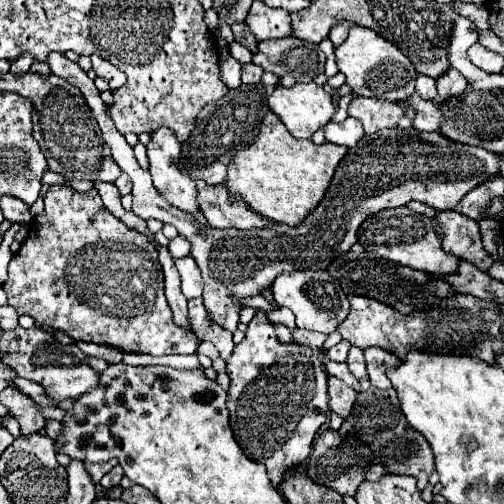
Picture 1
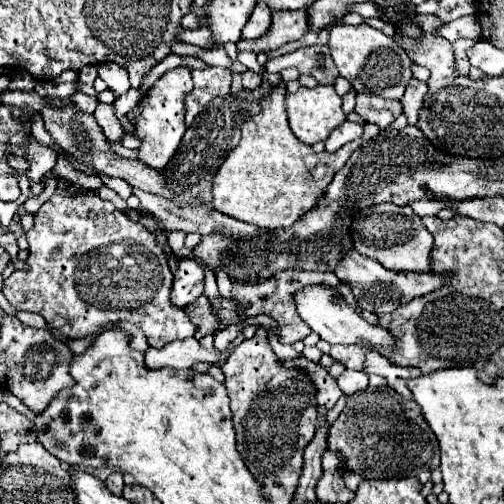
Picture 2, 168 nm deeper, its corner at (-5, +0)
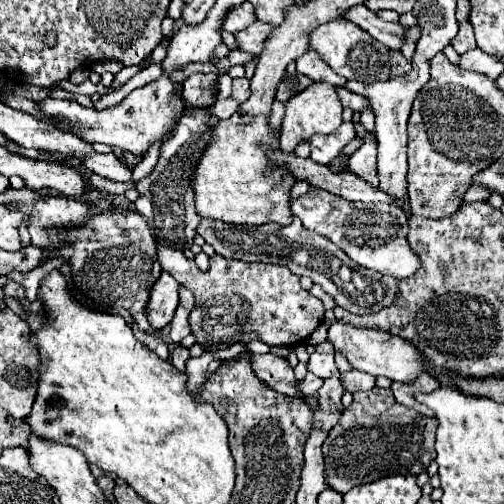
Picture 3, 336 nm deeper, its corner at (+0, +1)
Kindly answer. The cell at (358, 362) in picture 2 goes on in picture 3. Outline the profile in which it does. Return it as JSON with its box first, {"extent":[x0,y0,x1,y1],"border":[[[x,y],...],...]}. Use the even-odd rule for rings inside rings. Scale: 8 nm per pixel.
{"extent":[309,353,339,379],"border":[[[313,353],[309,359],[309,371],[315,373],[319,379],[327,379],[331,375],[335,375],[339,369],[335,365],[333,355],[321,355],[321,353]]]}

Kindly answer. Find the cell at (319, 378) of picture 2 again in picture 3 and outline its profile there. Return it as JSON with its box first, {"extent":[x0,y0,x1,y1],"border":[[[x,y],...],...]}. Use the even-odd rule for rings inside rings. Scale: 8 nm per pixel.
{"extent":[251,355,303,397],"border":[[[251,355],[251,367],[253,373],[273,391],[285,393],[285,395],[299,395],[303,397],[301,391],[297,391],[297,379],[293,375],[293,367],[289,365],[287,359],[277,357],[277,355]]]}

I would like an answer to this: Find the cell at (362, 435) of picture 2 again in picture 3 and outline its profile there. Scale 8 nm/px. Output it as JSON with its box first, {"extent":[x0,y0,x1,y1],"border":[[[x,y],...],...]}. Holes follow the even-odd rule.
{"extent":[323,389,435,493],"border":[[[371,389],[367,393],[353,393],[353,403],[343,409],[343,417],[331,437],[323,443],[325,483],[337,493],[371,483],[389,475],[419,475],[435,459],[435,417],[423,417],[409,407],[395,401],[391,389]]]}

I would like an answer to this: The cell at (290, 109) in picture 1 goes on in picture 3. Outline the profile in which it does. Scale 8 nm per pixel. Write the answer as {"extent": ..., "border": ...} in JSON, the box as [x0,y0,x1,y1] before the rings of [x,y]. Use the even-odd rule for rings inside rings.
{"extent":[279,83,343,153],"border":[[[311,83],[305,91],[297,93],[291,103],[285,105],[285,119],[283,119],[279,149],[283,153],[293,153],[299,139],[311,139],[315,133],[323,133],[323,135],[333,133],[343,123],[341,113],[343,113],[343,105],[337,97],[335,87],[327,83]]]}

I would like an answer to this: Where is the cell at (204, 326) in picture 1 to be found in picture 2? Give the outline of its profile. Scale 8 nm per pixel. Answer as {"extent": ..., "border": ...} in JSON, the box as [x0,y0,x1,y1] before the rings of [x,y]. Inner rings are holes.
{"extent":[184,294,220,340],"border":[[[204,294],[196,302],[186,306],[184,312],[192,318],[192,322],[196,326],[196,334],[194,334],[196,340],[202,340],[206,334],[214,334],[218,330],[220,318],[216,316],[214,308],[210,306],[210,300]]]}

